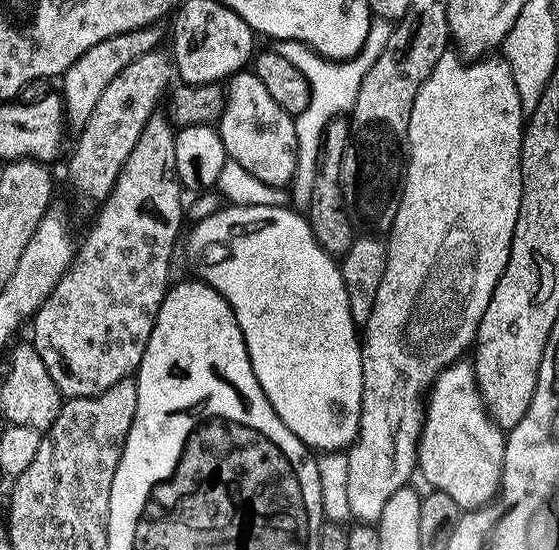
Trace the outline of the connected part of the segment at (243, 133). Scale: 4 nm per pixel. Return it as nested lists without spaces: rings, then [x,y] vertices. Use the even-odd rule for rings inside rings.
[[[251,70],[229,77],[219,131],[226,157],[247,170],[255,180],[280,190],[291,184],[297,158],[295,118],[275,103],[275,98],[271,98],[271,93]]]

